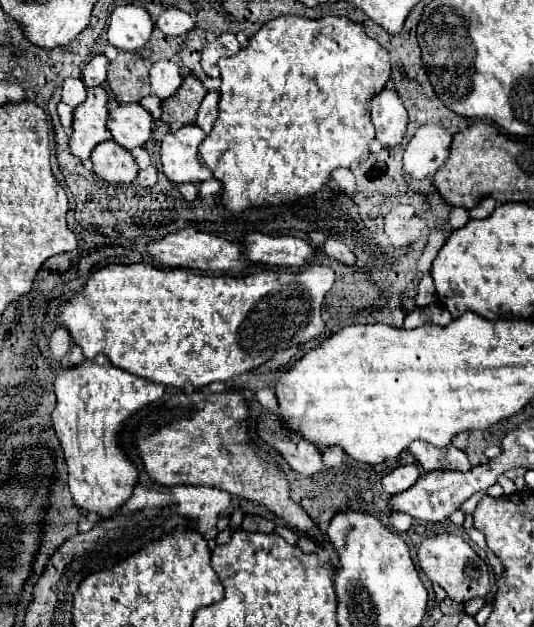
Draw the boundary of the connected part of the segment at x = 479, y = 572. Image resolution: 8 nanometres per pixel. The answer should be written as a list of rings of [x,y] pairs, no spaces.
[[[443,533],[429,537],[417,551],[419,567],[431,583],[441,585],[447,591],[447,597],[455,603],[465,603],[473,597],[485,597],[489,593],[489,573],[485,561],[471,549],[463,537],[453,533]]]

